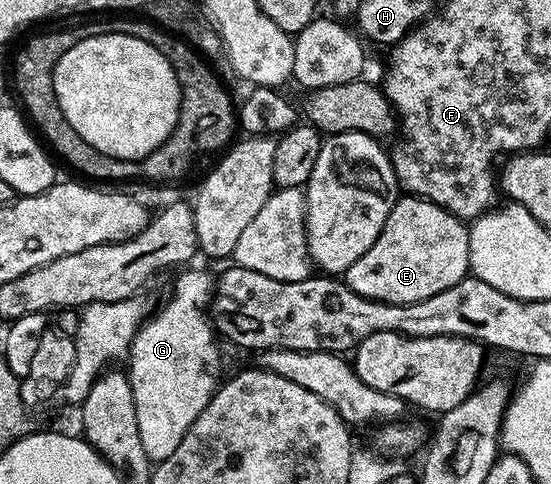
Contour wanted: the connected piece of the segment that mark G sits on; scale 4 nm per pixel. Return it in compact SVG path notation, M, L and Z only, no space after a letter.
M193 267L176 273L177 281L173 284L169 301L146 319L129 347L127 375L131 394L135 394L139 439L153 462L175 454L175 446L183 442L183 434L191 430L195 418L203 414L207 402L211 402L219 387L216 376L221 364L221 348L217 345L219 336L206 309L205 312L201 309L201 304L210 303L215 280L203 269Z

